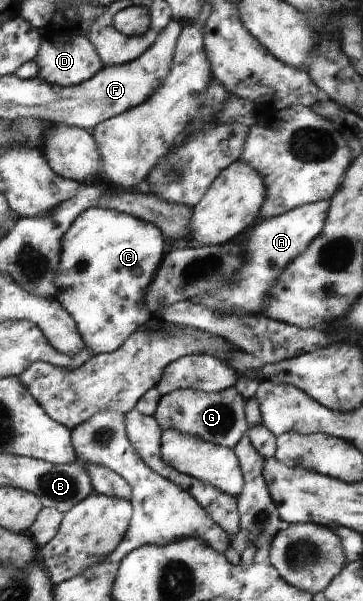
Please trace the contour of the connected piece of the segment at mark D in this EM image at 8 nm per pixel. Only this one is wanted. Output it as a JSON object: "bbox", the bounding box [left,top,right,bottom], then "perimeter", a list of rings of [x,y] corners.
{"bbox":[35,32,105,87],"perimeter":[[[71,32],[66,35],[55,35],[55,37],[50,33],[44,36],[35,63],[38,67],[37,78],[49,82],[49,85],[65,87],[81,85],[84,81],[91,80],[105,66],[92,42],[85,36],[81,37]]]}

